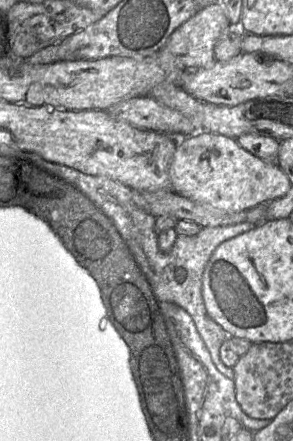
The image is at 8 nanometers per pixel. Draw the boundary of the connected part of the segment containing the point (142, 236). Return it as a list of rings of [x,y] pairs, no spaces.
[[[42,157],[39,161],[31,161],[75,184],[114,222],[150,283],[157,300],[175,303],[187,311],[209,350],[216,368],[222,374],[234,380],[233,368],[226,366],[220,355],[220,347],[228,339],[228,333],[206,311],[202,296],[202,277],[212,253],[221,243],[252,230],[257,224],[241,222],[227,226],[202,227],[194,236],[178,235],[171,250],[161,252],[158,246],[158,234],[155,231],[156,217],[135,204],[133,200],[134,191],[127,185],[105,176],[85,174],[75,168],[48,161]]]

